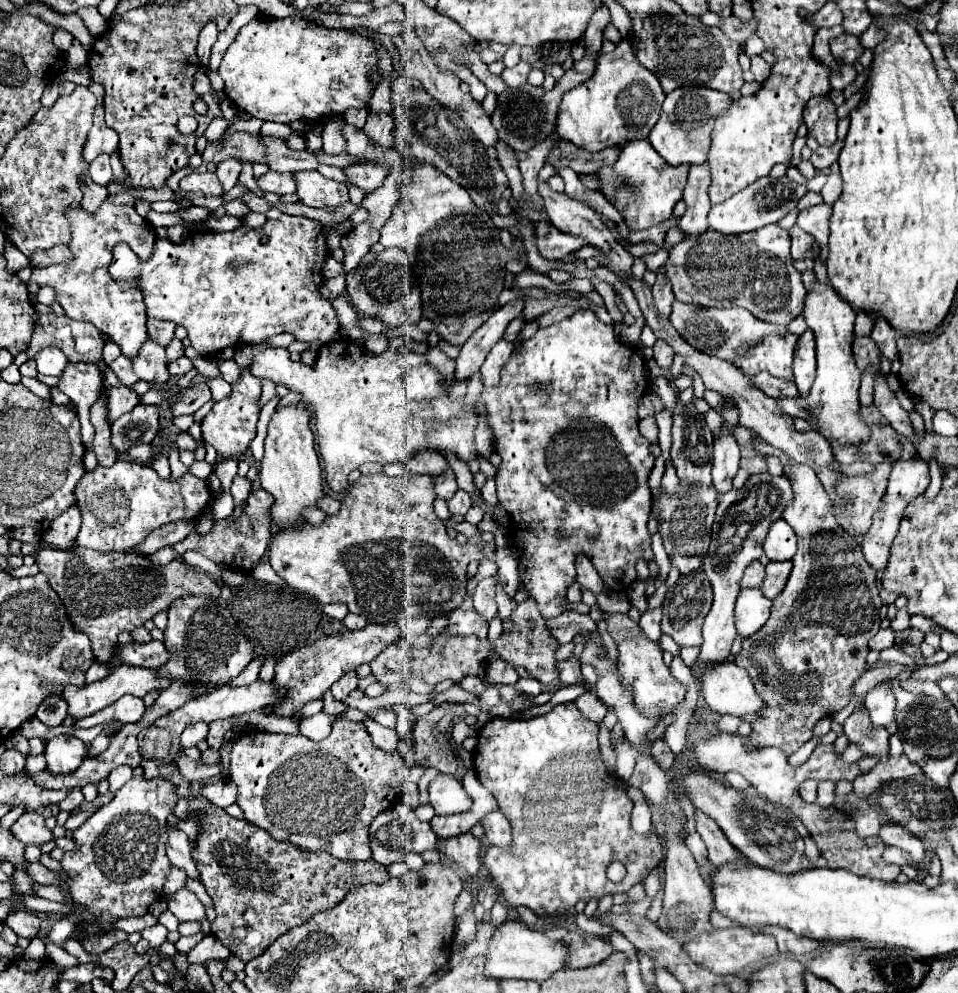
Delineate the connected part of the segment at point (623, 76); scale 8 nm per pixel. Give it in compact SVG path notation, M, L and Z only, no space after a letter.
M619 41L611 53L601 53L593 77L563 95L557 113L557 133L561 139L585 147L589 153L599 153L605 147L621 145L649 135L659 119L665 93L657 77L641 67L635 49L629 41Z

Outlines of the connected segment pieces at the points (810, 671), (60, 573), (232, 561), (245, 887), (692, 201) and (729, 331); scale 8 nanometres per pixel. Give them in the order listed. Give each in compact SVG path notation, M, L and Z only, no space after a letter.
M789 461L789 479L795 497L785 509L783 519L799 537L799 549L793 557L793 571L785 589L773 601L773 615L769 617L769 623L765 623L761 631L743 639L743 649L739 655L735 655L735 663L747 669L757 693L761 699L765 699L765 707L757 713L759 719L751 723L749 747L779 747L787 755L793 755L813 737L813 727L819 719L839 713L849 703L853 683L865 673L865 659L869 653L867 643L879 631L879 611L883 601L875 585L875 571L865 561L861 543L837 523L831 509L831 499L815 471Z
M43 547L35 553L35 563L39 571L47 575L57 595L61 595L73 623L89 635L97 661L109 661L113 657L119 633L141 627L159 611L169 609L177 597L187 593L205 593L217 599L221 595L221 587L207 573L197 571L183 561L171 561L169 565L155 567L149 557L133 553L101 555L85 547L73 547L67 551Z
M255 487L247 499L247 507L245 507L241 519L237 519L231 525L227 521L217 521L215 527L207 535L191 533L181 543L173 545L173 551L183 555L185 551L193 549L193 551L203 553L205 557L209 557L211 561L215 561L217 565L223 565L227 569L251 571L263 559L263 555L269 547L269 541L271 541L271 517L269 517L271 505L273 505L273 495L269 495L261 487Z
M159 765L159 777L181 787L175 789L179 799L189 801L187 813L199 821L201 833L195 839L193 859L217 913L211 933L243 961L259 957L279 935L303 925L317 911L335 907L349 891L365 883L385 883L389 879L387 867L373 859L341 861L325 851L305 851L293 843L273 839L265 829L231 817L205 797L195 797L191 783L171 767Z
M709 163L693 165L687 175L687 185L683 191L685 201L685 215L679 221L679 227L687 233L687 237L699 235L707 231L707 215L711 209L709 203L709 183L711 183L711 171Z
M681 301L673 303L669 321L689 345L725 361L733 361L735 355L741 355L741 351L751 349L753 345L757 345L759 339L763 339L769 333L779 333L779 335L787 333L787 327L773 327L773 323L759 321L749 311L739 307L731 307L731 309L699 307L695 303L681 303Z

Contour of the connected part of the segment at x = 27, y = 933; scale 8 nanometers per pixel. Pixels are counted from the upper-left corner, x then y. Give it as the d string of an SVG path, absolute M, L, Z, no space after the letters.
M13 911L7 917L7 925L19 935L19 937L37 937L39 933L39 917L31 911Z

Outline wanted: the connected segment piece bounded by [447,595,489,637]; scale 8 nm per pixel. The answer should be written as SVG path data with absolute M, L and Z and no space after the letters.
M465 595L463 603L451 611L449 615L449 633L463 633L463 635L469 635L469 633L475 633L479 637L487 637L487 619L481 617L475 607L473 607L473 597L471 595Z

